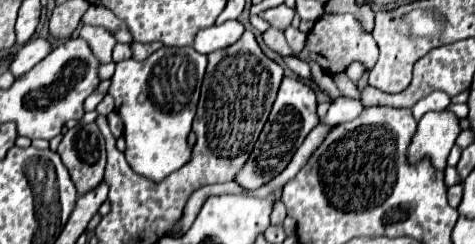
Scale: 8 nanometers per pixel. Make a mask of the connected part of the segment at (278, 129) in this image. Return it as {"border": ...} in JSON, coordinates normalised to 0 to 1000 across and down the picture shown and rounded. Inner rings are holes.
{"border":[[[600,307],[592,332],[583,406],[575,422],[575,447],[566,463],[562,512],[554,520],[537,586],[537,611],[524,635],[524,660],[516,668],[516,693],[507,693],[507,717],[499,717],[495,742],[516,775],[541,775],[558,742],[571,742],[579,717],[587,717],[604,684],[617,627],[629,611],[634,578],[667,504],[672,504],[672,471],[667,471],[667,398],[659,357],[638,340],[634,324],[617,324]]]}

